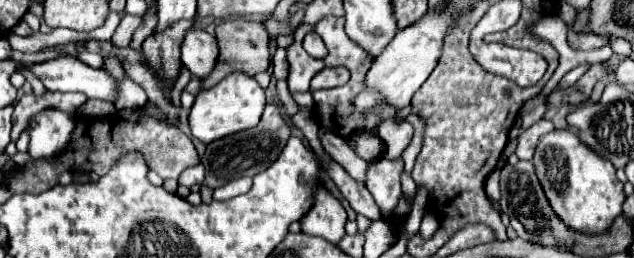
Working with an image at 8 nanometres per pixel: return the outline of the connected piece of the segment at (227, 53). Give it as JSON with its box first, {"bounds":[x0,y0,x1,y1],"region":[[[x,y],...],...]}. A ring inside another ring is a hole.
{"bounds":[204,20,270,88],"region":[[[226,20],[216,26],[216,38],[220,48],[220,58],[216,62],[216,68],[212,76],[204,78],[204,88],[212,88],[216,82],[220,82],[224,76],[232,72],[246,72],[254,76],[256,72],[264,72],[270,66],[270,36],[266,28],[260,24],[260,20]]]}

